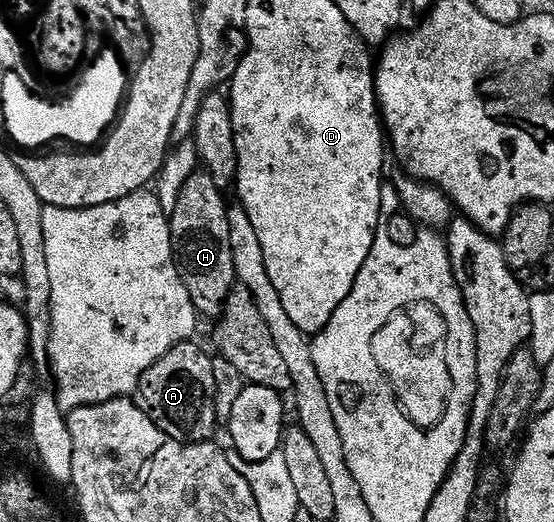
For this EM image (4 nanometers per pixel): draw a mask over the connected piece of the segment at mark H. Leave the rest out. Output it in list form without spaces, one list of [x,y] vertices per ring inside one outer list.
[[[196,170],[178,193],[177,205],[169,215],[178,275],[196,311],[210,320],[222,314],[225,301],[237,282],[229,241],[229,204],[223,194],[222,187],[216,184],[210,173]]]

